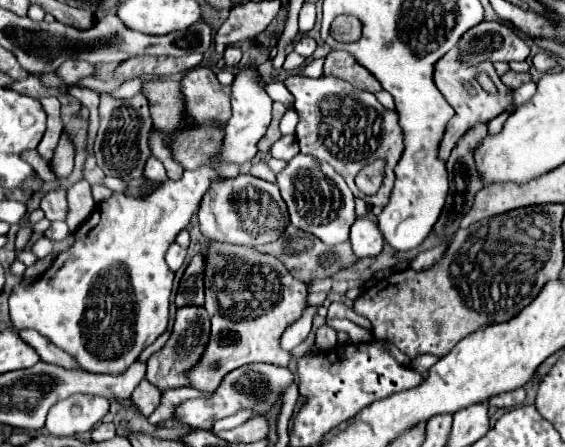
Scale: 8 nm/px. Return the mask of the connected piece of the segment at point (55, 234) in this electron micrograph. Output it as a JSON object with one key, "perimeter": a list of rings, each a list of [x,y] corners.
{"perimeter":[[[52,222],[50,228],[44,232],[44,236],[46,236],[48,240],[54,240],[54,242],[64,240],[68,234],[70,234],[70,230],[68,230],[66,222]]]}

